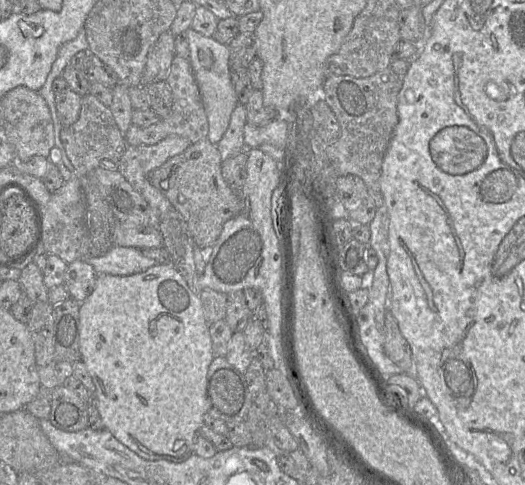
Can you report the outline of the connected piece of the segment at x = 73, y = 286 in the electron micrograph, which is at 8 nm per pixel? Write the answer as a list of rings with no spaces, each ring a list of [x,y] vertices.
[[[76,260],[67,265],[64,284],[70,298],[82,303],[94,290],[98,274],[87,261]]]

